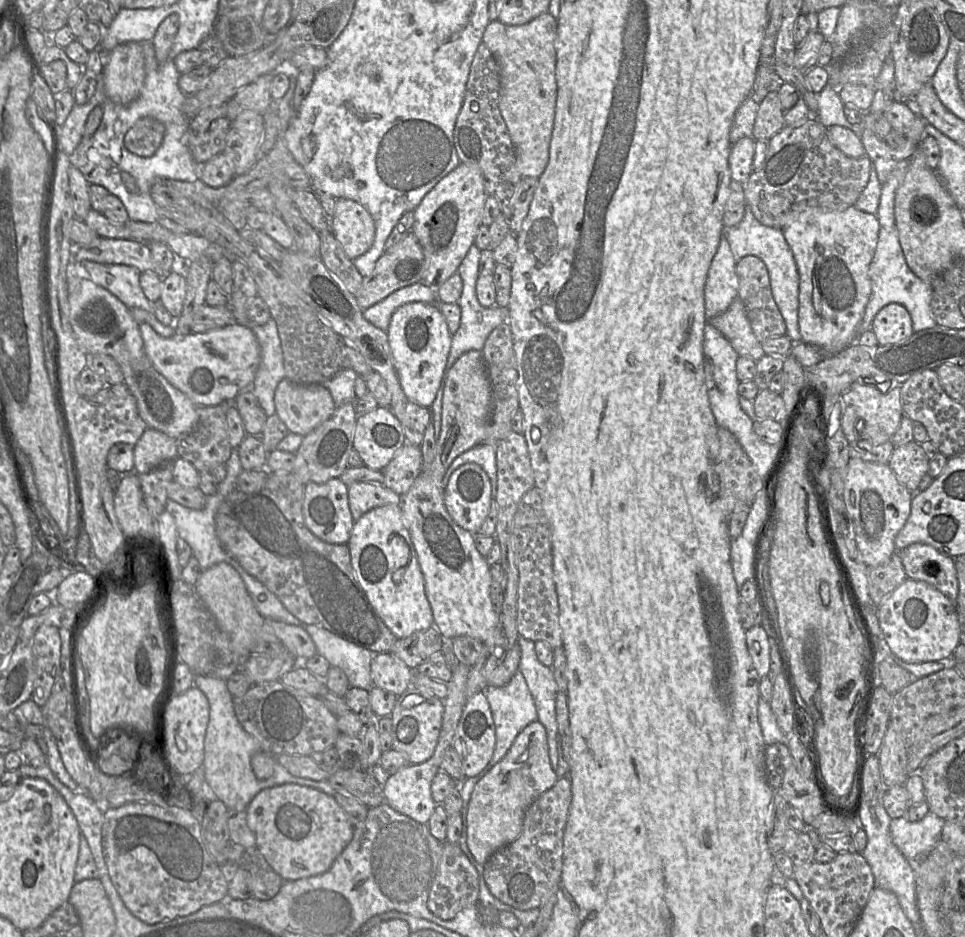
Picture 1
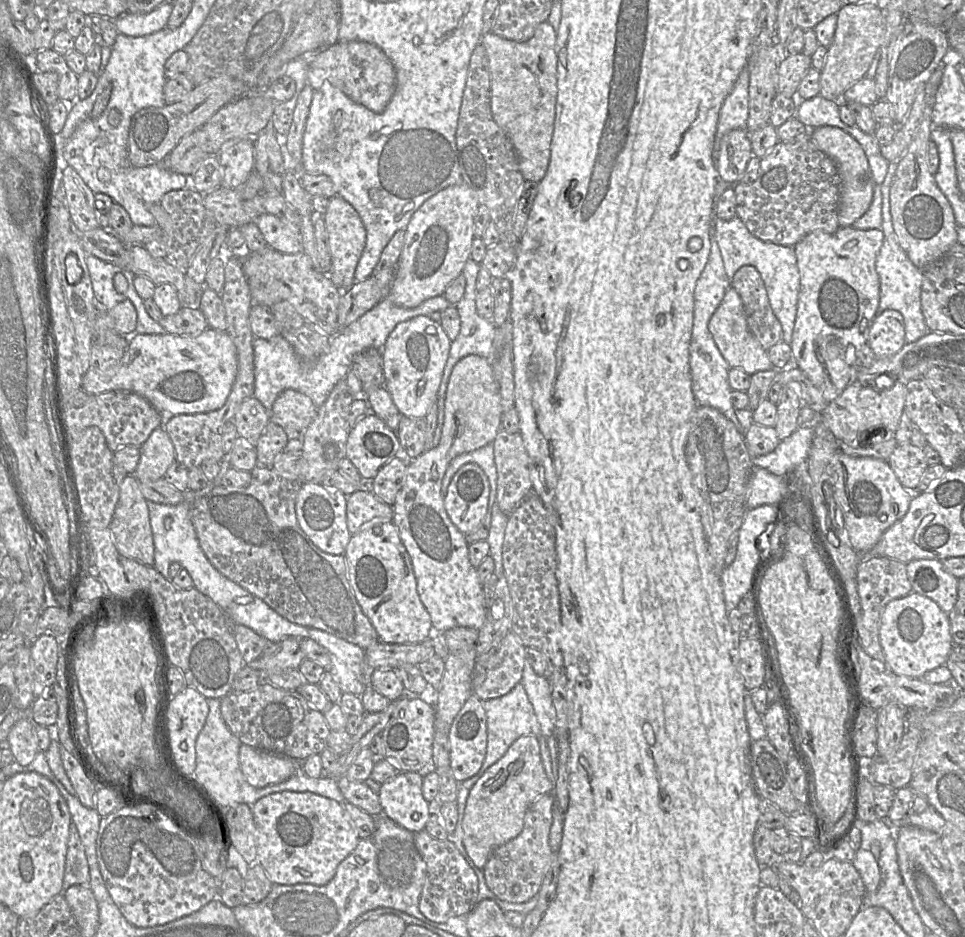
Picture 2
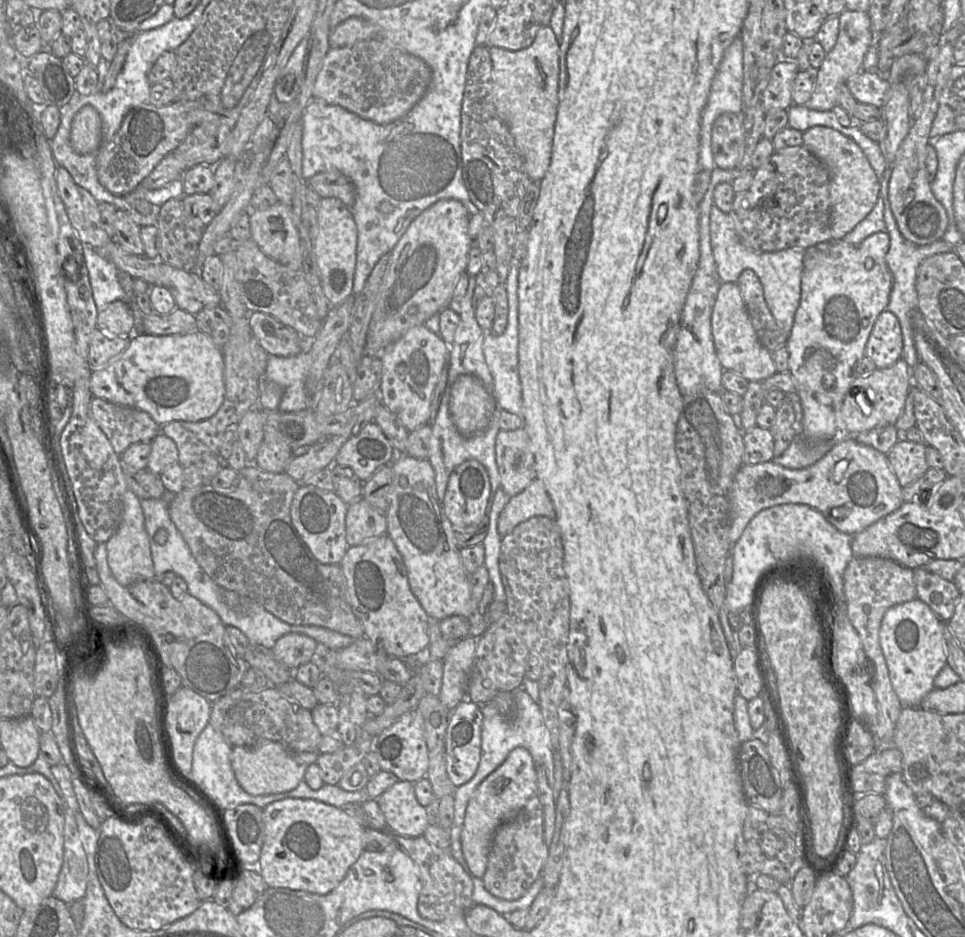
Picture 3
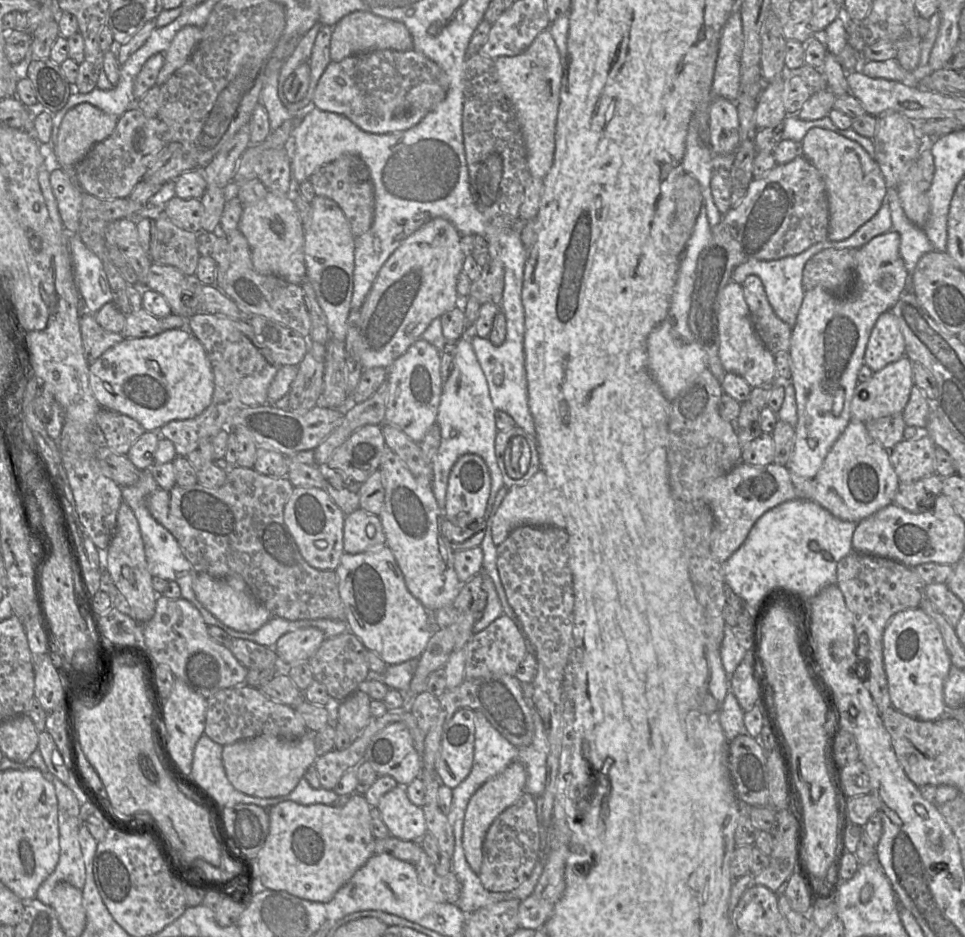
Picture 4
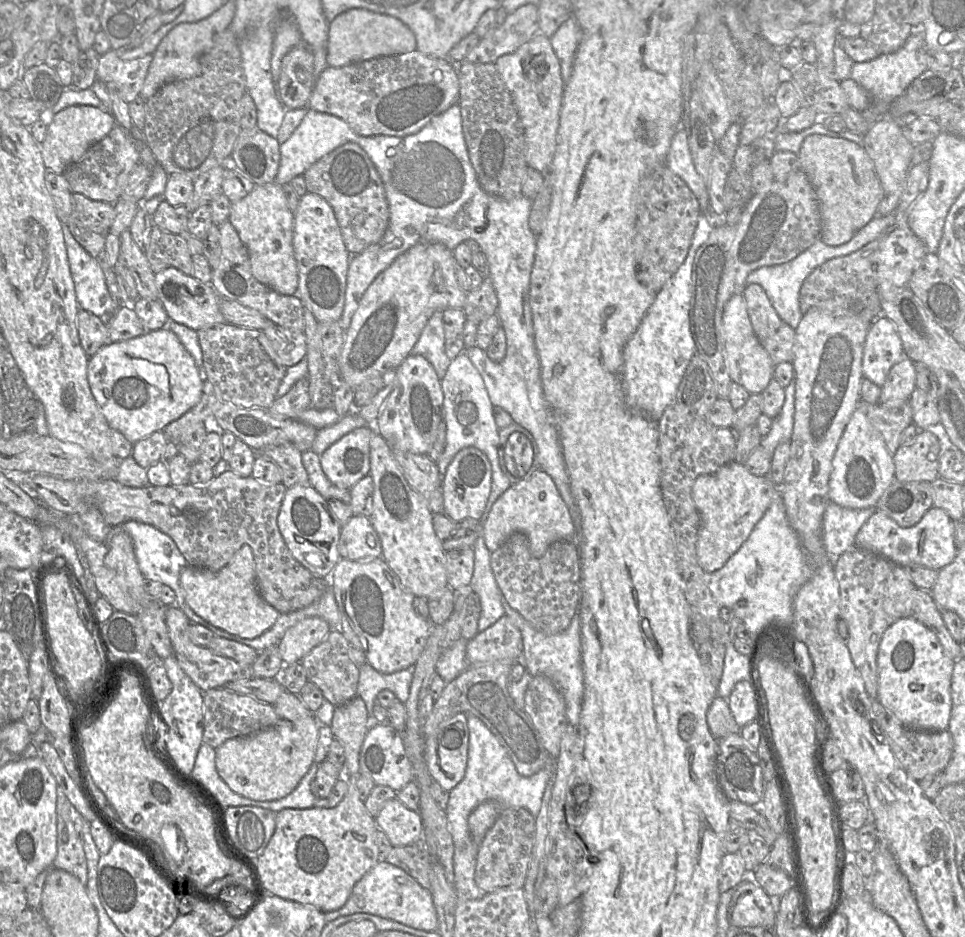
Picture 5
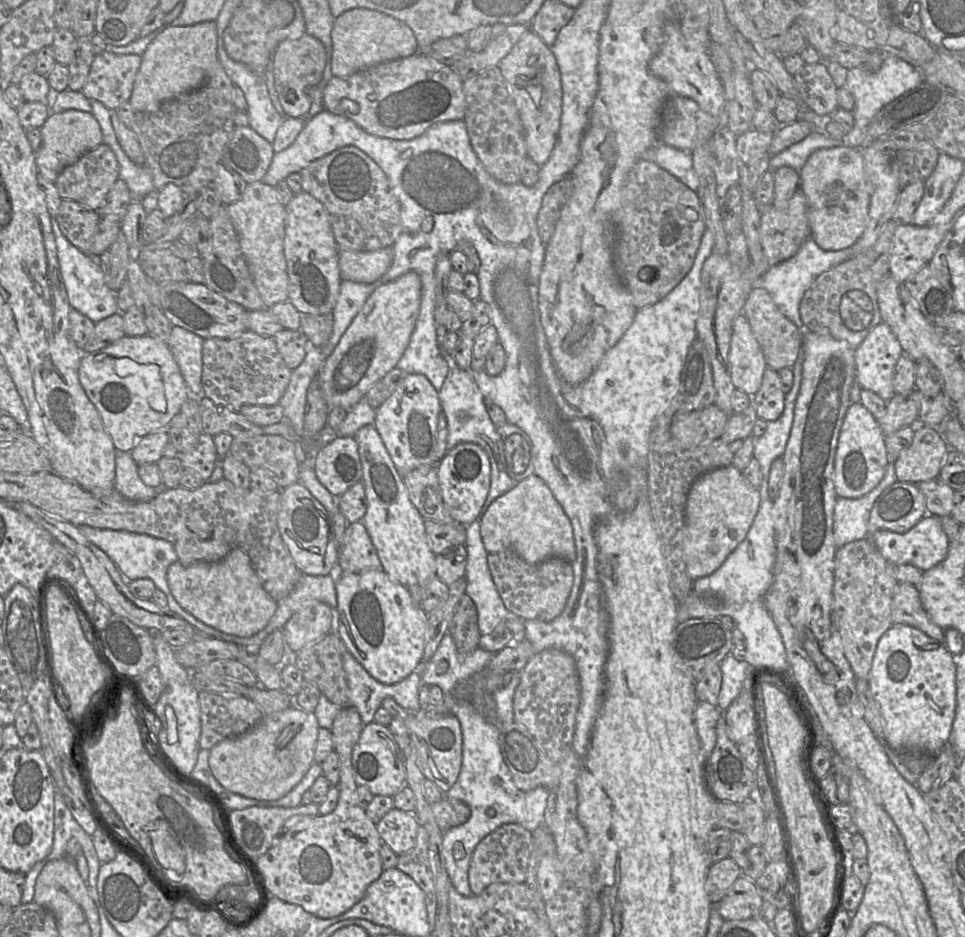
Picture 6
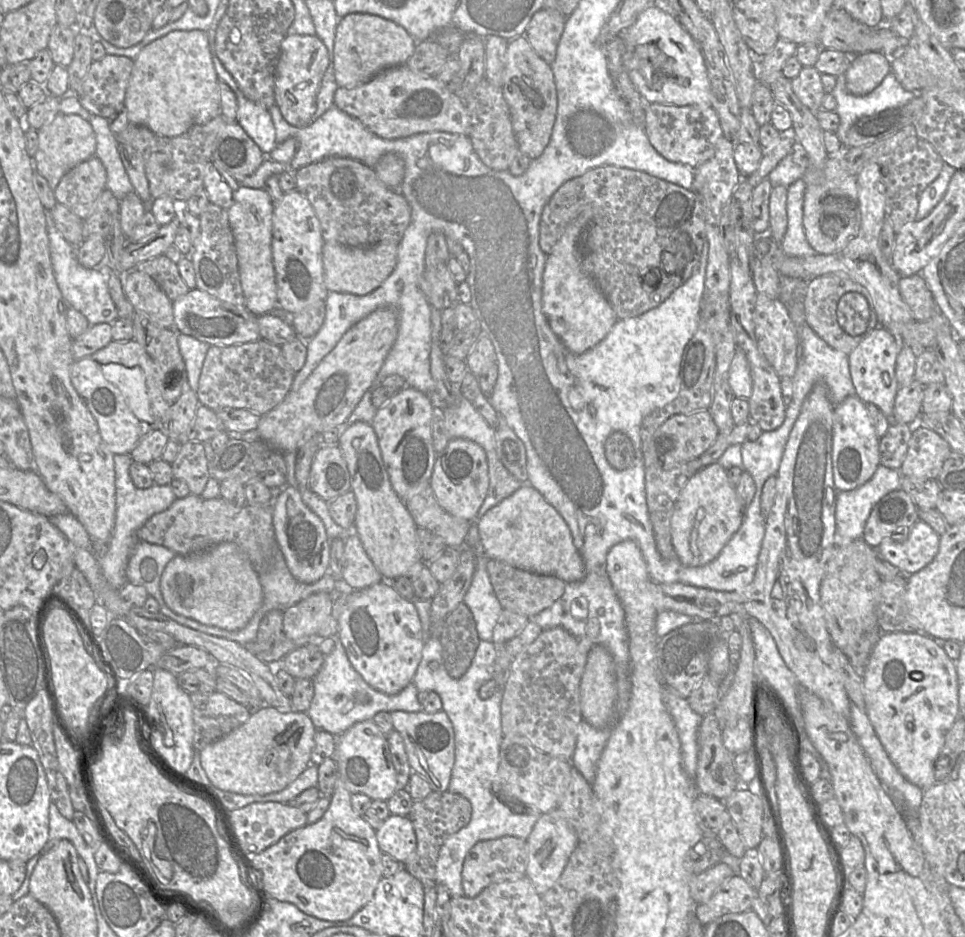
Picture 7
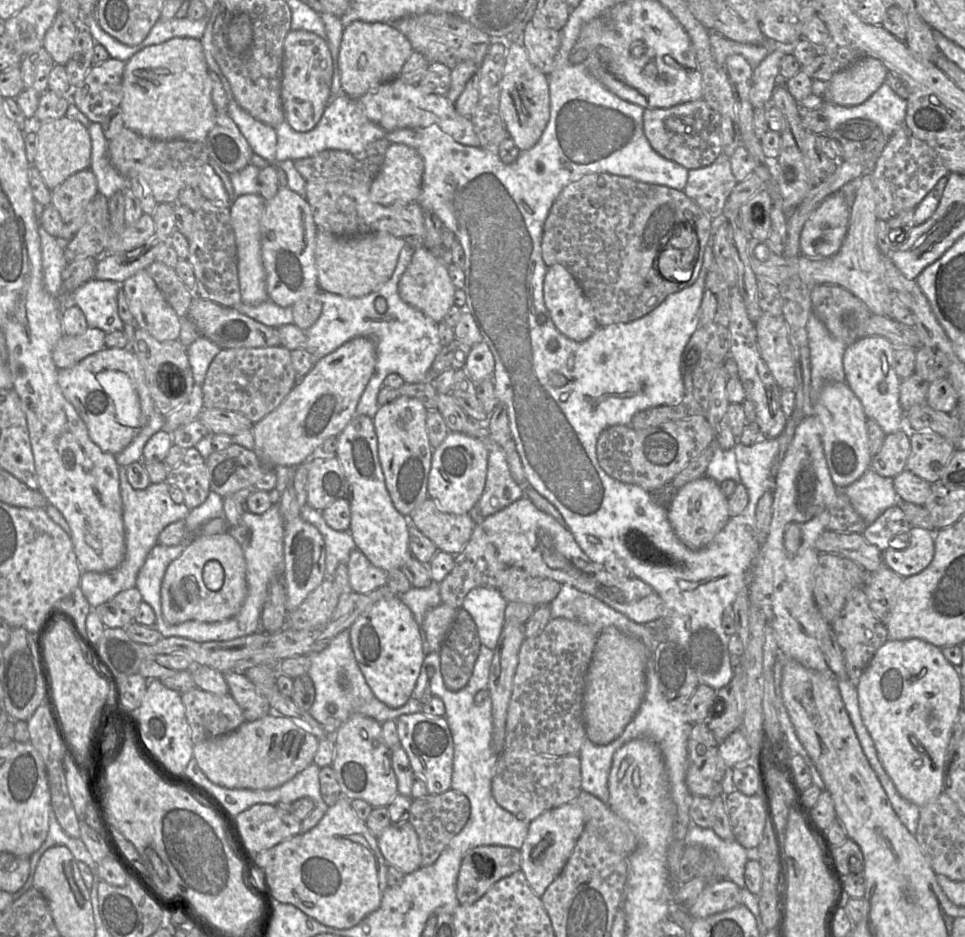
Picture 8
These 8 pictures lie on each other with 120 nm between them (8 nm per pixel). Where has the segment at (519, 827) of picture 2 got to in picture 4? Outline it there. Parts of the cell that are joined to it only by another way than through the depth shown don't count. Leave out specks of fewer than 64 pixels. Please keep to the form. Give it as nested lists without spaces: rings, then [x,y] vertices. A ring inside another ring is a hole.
[[[514,761],[496,777],[485,782],[468,802],[463,825],[462,845],[471,869],[479,874],[483,862],[483,844],[486,833],[494,820],[517,802],[525,792],[527,772],[520,761]]]

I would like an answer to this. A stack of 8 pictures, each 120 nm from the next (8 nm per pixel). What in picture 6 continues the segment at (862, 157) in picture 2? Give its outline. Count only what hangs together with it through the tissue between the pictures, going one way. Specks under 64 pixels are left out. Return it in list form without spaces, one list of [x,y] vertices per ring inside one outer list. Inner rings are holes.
[[[843,145],[818,149],[808,157],[799,174],[799,188],[807,202],[810,238],[825,251],[851,247],[866,227],[871,198],[861,149]]]

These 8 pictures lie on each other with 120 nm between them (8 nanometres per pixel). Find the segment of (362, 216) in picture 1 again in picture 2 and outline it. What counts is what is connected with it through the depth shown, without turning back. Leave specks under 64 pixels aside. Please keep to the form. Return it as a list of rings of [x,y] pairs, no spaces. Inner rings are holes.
[[[340,196],[329,199],[329,205],[323,219],[328,233],[332,262],[327,275],[336,287],[340,290],[347,290],[356,282],[355,271],[365,248],[366,229],[358,212]]]

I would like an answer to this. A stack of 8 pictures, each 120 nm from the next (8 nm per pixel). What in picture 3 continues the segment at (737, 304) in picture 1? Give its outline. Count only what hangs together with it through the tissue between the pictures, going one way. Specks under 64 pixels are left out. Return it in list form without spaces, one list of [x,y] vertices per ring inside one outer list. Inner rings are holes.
[[[722,282],[711,315],[711,330],[724,370],[736,372],[748,381],[760,382],[777,372],[771,352],[761,344],[751,324],[737,283]]]

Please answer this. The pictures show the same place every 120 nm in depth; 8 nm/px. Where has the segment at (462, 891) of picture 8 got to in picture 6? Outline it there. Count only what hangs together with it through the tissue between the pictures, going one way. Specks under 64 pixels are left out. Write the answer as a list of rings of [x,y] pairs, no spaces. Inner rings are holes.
[[[518,823],[504,824],[483,838],[473,852],[468,871],[472,894],[479,895],[495,883],[525,883],[531,851],[532,832]]]

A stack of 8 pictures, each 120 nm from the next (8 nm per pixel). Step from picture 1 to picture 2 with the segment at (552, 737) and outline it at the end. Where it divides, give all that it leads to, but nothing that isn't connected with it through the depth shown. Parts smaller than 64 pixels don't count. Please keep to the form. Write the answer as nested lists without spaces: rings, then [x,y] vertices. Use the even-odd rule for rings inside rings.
[[[527,657],[521,683],[534,708],[540,725],[541,737],[539,737],[539,742],[541,760],[547,777],[554,785],[555,778],[552,771],[552,761],[548,746],[548,740],[556,728],[556,711],[552,700],[551,685],[546,676],[540,676],[535,673],[527,661]]]

